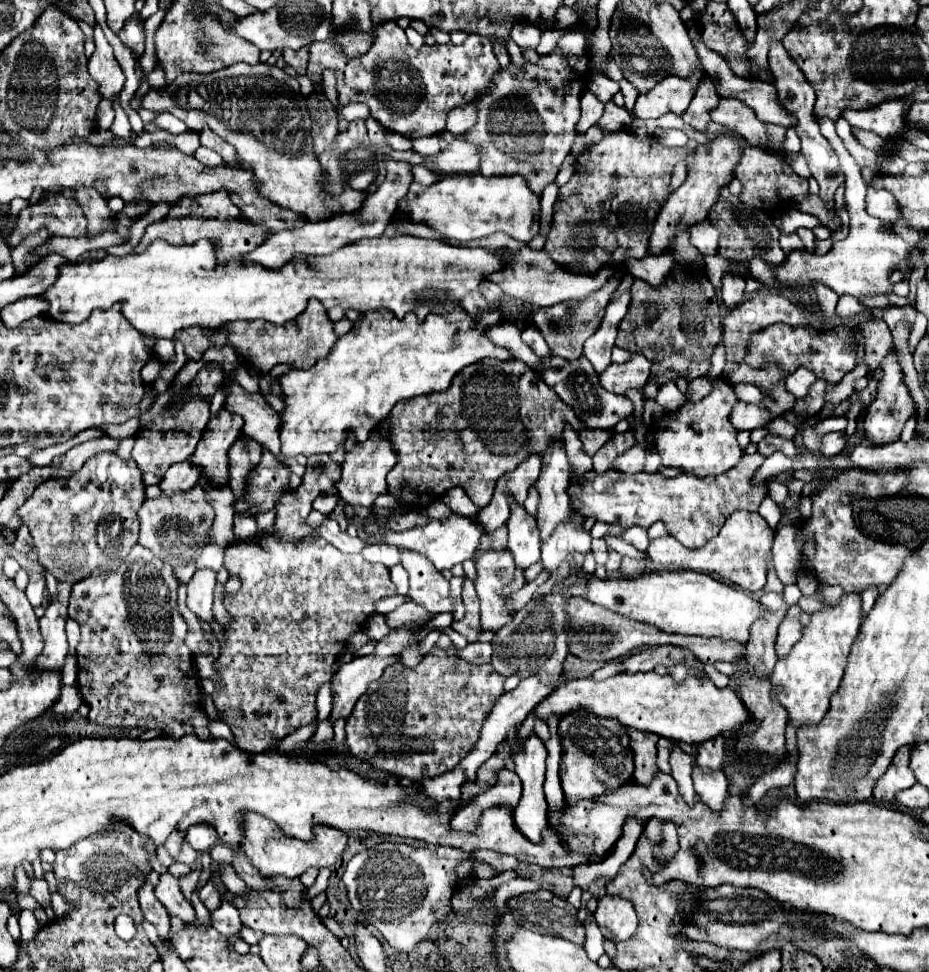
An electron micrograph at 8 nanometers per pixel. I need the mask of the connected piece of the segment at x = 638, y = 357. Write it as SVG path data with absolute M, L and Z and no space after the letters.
M634 354L624 364L610 364L600 374L604 390L614 394L626 394L628 388L642 388L650 376L650 362L642 354Z

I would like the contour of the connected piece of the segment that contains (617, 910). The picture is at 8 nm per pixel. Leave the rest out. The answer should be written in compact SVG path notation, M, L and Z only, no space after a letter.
M620 896L600 898L598 908L594 912L594 920L598 926L610 930L612 938L608 940L614 944L628 940L638 926L638 918L636 918L632 904L628 904L628 900Z

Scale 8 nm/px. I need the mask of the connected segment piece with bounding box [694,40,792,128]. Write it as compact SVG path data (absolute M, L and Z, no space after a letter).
M702 40L694 42L694 48L704 64L704 70L716 78L716 90L722 98L732 98L732 100L740 100L742 104L746 104L748 108L752 108L756 112L756 118L762 122L772 122L772 124L782 124L786 128L792 126L792 116L788 116L788 112L784 112L784 108L780 108L780 100L776 100L776 88L772 84L760 82L760 80L750 80L750 78L742 78L738 74L732 72L730 64L726 62L724 56L720 56L718 52L706 48L706 44Z

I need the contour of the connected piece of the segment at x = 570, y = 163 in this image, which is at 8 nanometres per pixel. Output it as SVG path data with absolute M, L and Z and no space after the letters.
M568 156L566 160L564 160L564 164L562 164L562 168L560 168L560 172L558 172L558 176L556 176L556 186L564 186L568 180L570 180L570 176L572 176L572 172L574 172L574 164L576 164L576 158L574 156Z

